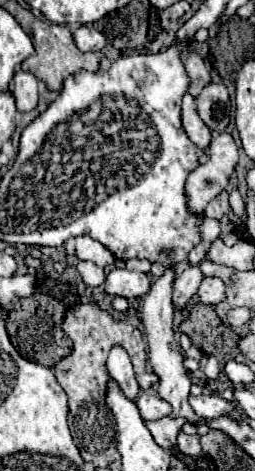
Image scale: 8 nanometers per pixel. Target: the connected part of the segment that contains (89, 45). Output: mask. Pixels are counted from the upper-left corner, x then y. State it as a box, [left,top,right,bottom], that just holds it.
[75,25,107,53]

